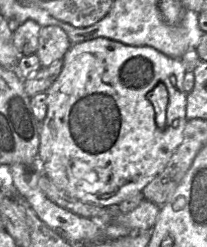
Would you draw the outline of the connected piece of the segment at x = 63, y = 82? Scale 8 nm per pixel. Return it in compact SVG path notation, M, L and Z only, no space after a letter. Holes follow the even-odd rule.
M105 37L72 44L62 59L62 70L46 91L47 112L45 118L40 123L38 164L41 167L41 172L69 197L86 204L94 204L105 208L117 208L118 211L118 205L122 201L142 192L143 188L164 170L183 140L183 131L188 121L186 118L187 93L183 89L187 64L184 59L169 57L151 46L130 46ZM159 83L163 83L168 92L166 124L163 128L156 125L154 107L147 98L147 93L151 92Z

